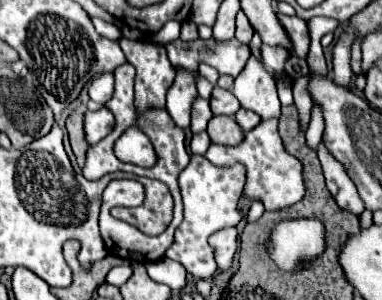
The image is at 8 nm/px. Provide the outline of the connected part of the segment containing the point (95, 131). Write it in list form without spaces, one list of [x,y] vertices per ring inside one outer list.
[[[103,106],[97,112],[87,112],[85,114],[85,134],[89,144],[97,144],[103,140],[115,126],[115,116]]]

